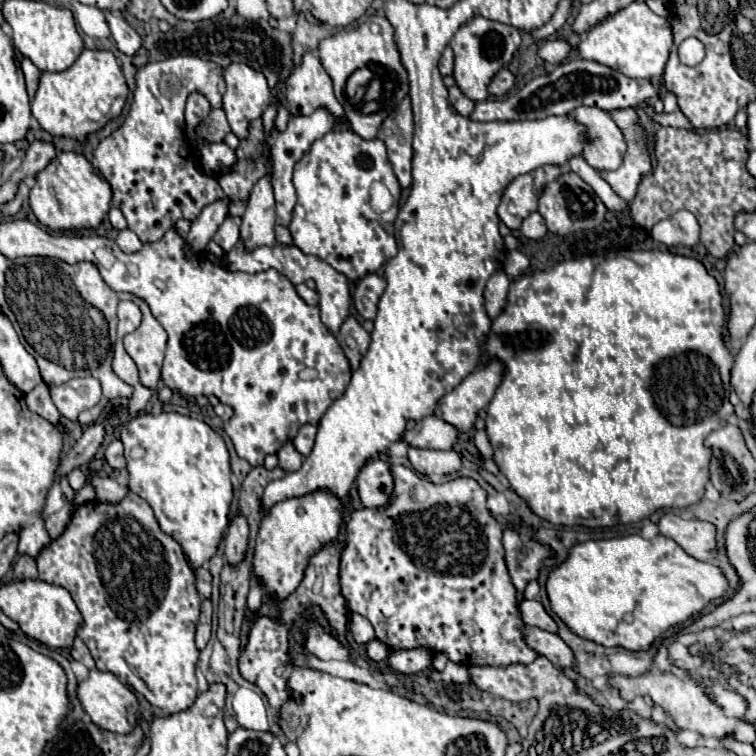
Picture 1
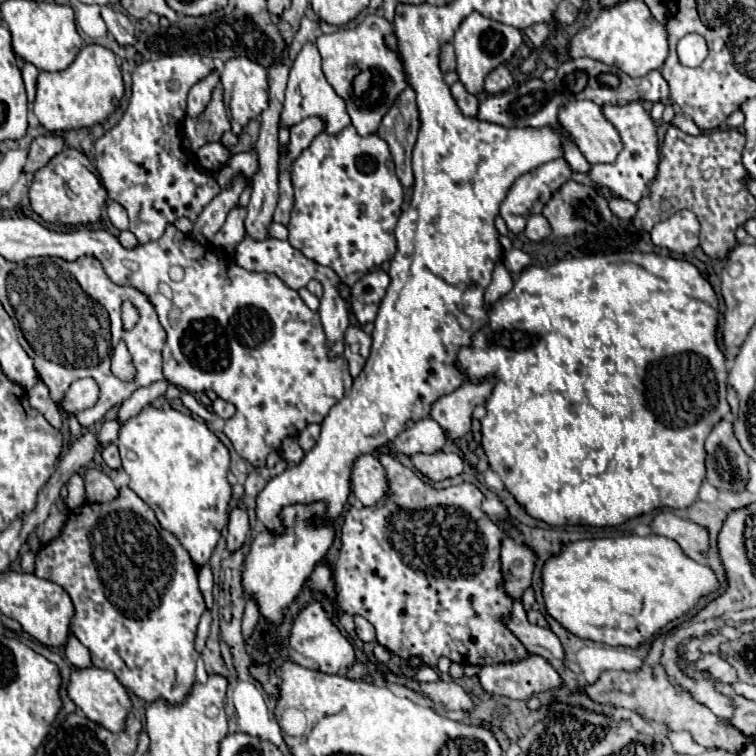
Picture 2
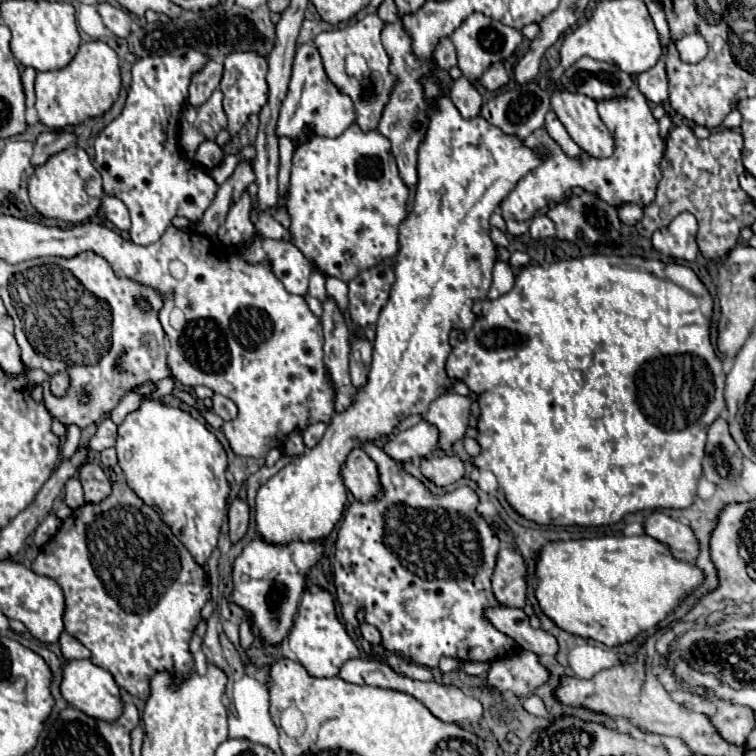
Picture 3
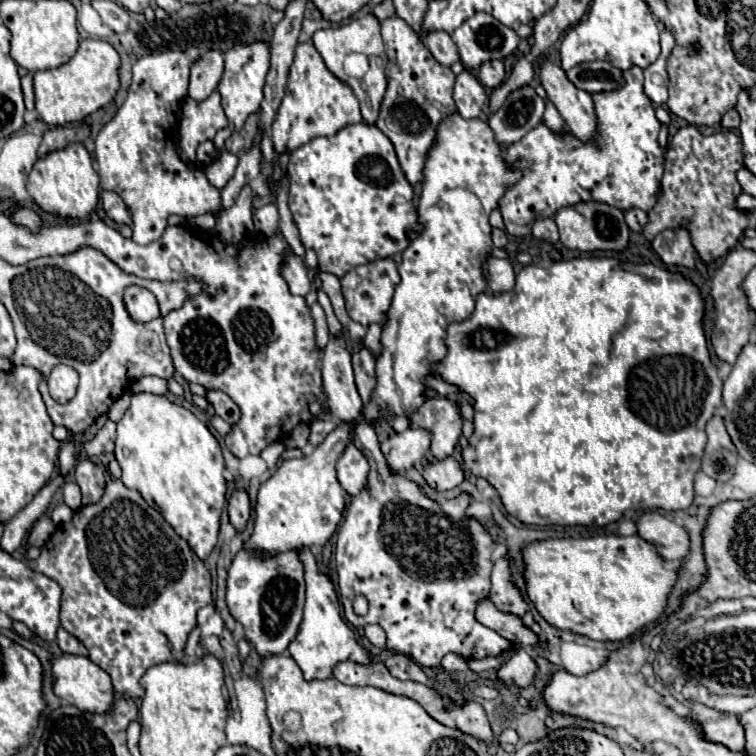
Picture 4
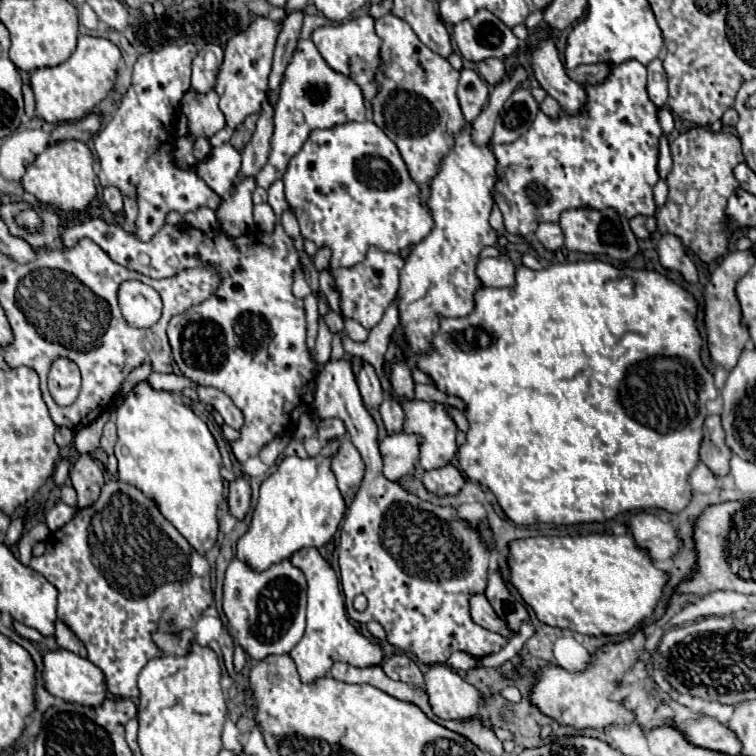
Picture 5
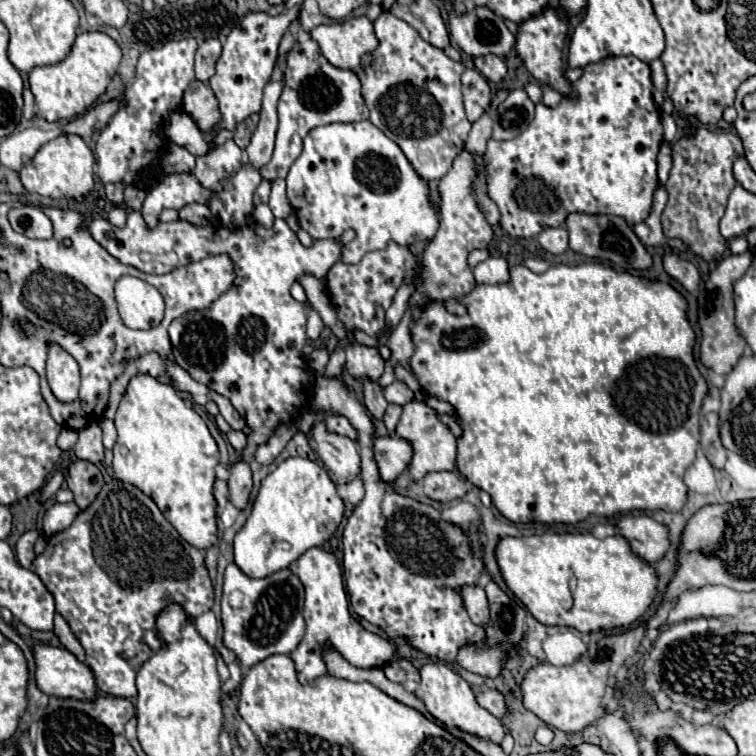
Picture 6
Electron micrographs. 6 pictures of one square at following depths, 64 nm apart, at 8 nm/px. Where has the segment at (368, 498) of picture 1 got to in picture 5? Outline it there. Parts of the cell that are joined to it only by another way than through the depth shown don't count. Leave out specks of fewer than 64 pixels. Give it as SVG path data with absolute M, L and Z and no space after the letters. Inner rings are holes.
M342 438L338 452L332 456L332 472L336 476L338 488L342 492L350 492L352 488L356 488L364 476L364 462L356 450L356 446L348 440Z

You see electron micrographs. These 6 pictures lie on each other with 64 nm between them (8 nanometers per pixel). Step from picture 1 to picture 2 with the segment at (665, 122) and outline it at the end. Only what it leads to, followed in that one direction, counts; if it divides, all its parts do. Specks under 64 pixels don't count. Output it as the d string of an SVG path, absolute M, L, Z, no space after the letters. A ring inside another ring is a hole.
M677 113L675 115L674 120L672 121L672 124L692 136L698 136L701 133L701 130L693 122L693 120L690 119L689 117L684 116L681 113Z

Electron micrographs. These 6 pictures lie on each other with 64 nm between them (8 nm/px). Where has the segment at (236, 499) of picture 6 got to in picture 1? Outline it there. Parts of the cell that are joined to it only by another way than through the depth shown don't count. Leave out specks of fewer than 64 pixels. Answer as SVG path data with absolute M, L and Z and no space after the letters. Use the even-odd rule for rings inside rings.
M236 514L230 522L230 530L226 534L226 558L230 564L236 564L244 558L244 552L246 552L246 546L248 546L248 522L246 522L246 516L242 514Z

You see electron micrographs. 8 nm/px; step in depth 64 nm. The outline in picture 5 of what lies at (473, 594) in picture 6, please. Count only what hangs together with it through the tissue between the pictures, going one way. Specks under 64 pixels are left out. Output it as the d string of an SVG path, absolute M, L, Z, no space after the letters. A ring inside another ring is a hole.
M484 594L472 596L472 600L470 600L470 616L472 616L472 620L474 620L476 624L480 624L480 626L486 628L486 630L498 632L498 634L502 634L502 636L506 636L506 638L512 636L512 632L506 628L506 622L496 616L496 612L492 610L492 606L490 606L490 602L486 600Z

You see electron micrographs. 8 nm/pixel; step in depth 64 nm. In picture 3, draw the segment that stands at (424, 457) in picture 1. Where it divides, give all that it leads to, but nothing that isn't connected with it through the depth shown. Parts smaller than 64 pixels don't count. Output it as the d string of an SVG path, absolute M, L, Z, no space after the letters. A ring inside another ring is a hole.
M442 454L442 456L434 456L434 458L424 458L422 464L420 464L420 470L438 488L454 484L464 476L464 464L454 454Z

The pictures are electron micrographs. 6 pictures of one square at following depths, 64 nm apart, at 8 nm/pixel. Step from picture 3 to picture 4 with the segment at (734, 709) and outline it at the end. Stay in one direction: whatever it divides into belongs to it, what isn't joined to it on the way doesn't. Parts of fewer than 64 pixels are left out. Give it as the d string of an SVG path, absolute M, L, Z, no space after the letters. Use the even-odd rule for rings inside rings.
M690 706L690 712L704 724L704 736L708 736L708 740L716 740L716 744L724 744L732 748L732 752L744 752L744 730L738 718L728 718L706 706Z

